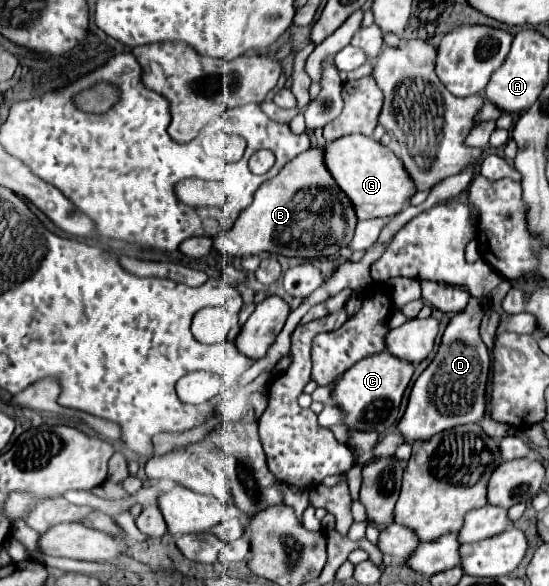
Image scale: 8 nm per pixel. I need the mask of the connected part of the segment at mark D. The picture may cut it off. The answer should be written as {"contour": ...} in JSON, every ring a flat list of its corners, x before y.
{"contour":[[472,298,470,304,450,320,434,360,414,382,406,412,396,424,396,432,404,438,404,442,412,444,416,440,426,440,442,430,480,422,484,418,486,384,490,380,490,352,480,340,478,328,486,308,488,298]]}

